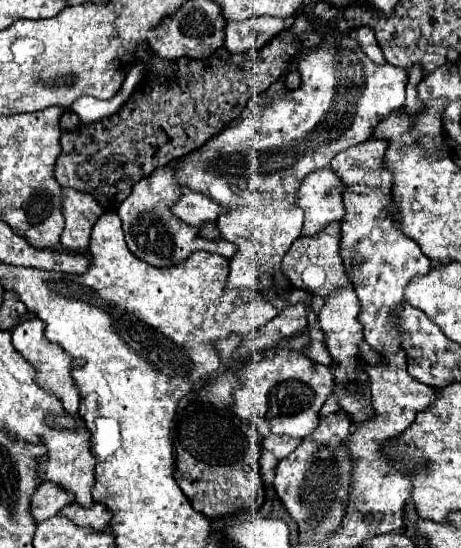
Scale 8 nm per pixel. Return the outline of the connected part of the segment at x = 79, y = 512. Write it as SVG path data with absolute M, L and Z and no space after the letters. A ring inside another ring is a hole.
M71 503L59 511L63 517L75 521L79 527L91 527L95 531L105 531L107 523L111 519L111 513L105 505L95 503L95 507L79 507L77 503Z

